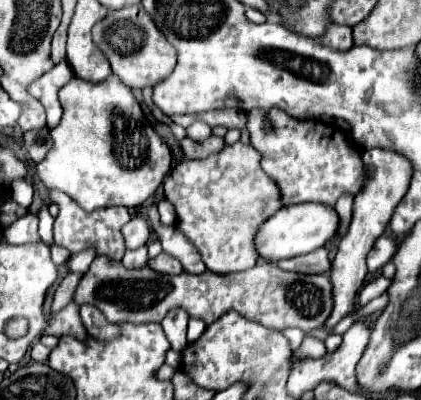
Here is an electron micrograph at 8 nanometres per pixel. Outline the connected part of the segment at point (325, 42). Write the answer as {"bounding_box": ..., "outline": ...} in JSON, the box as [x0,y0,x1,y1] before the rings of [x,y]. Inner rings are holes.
{"bounding_box":[315,24,353,52],"outline":[[[329,24],[325,34],[315,38],[315,42],[319,42],[321,46],[329,46],[333,50],[343,50],[347,52],[353,42],[351,42],[351,28],[349,26],[335,26],[335,24]]]}

